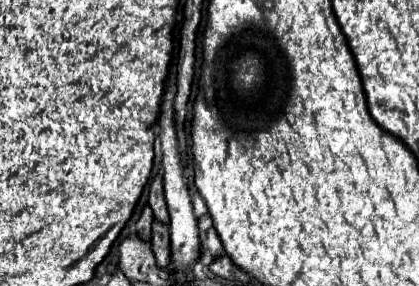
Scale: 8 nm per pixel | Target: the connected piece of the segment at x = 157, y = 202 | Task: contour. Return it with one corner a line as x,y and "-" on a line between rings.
156,174
156,178
150,184
150,194
148,194
148,204
154,210
156,220
168,224
168,212
166,212
166,202
164,202
164,188
162,188
162,178

